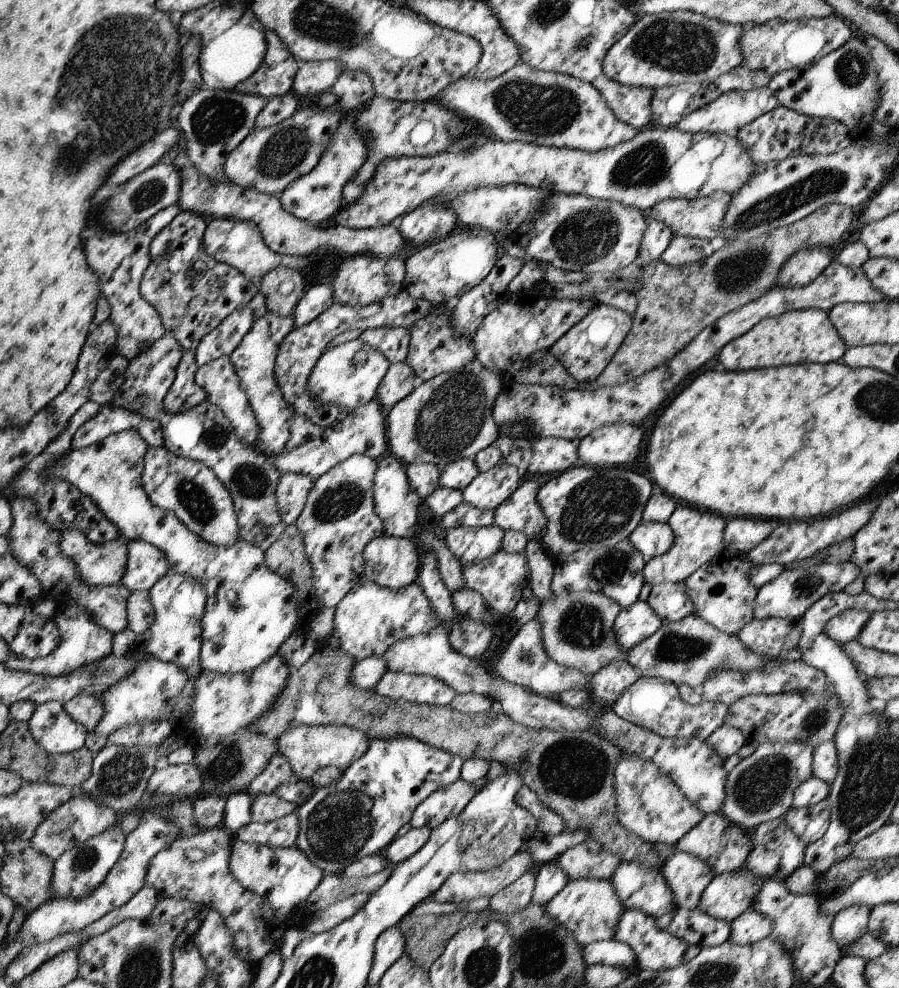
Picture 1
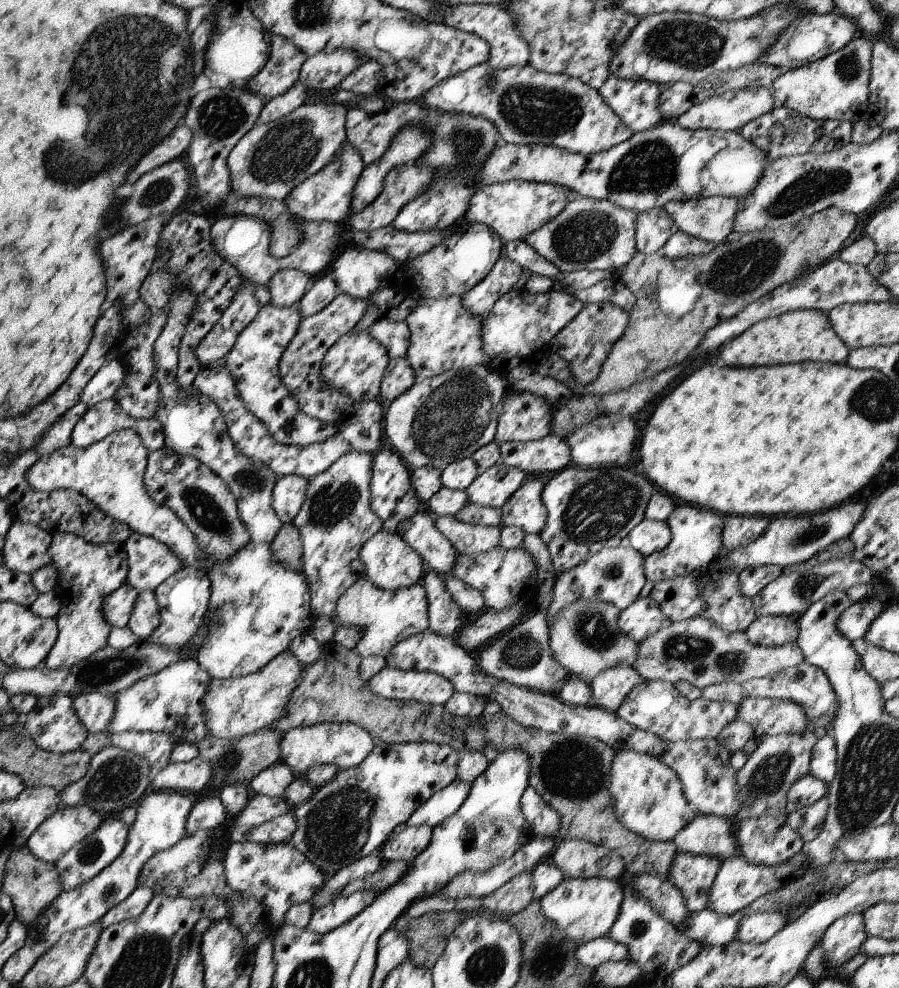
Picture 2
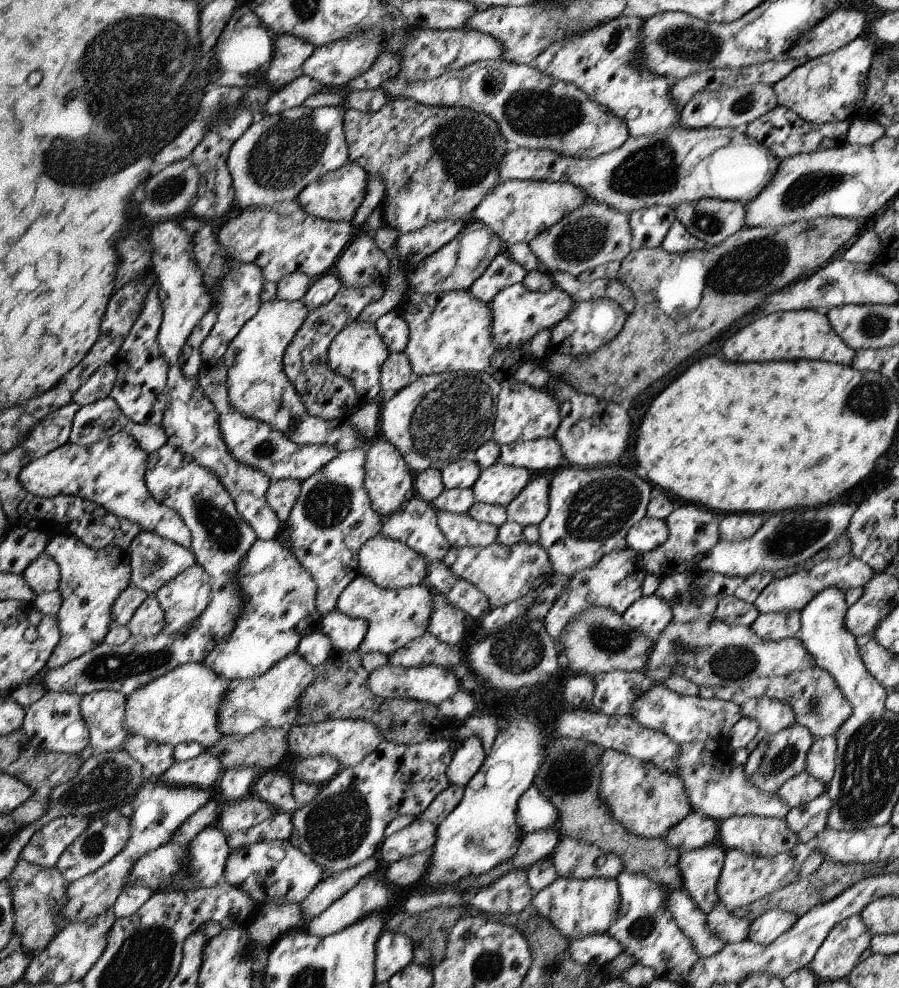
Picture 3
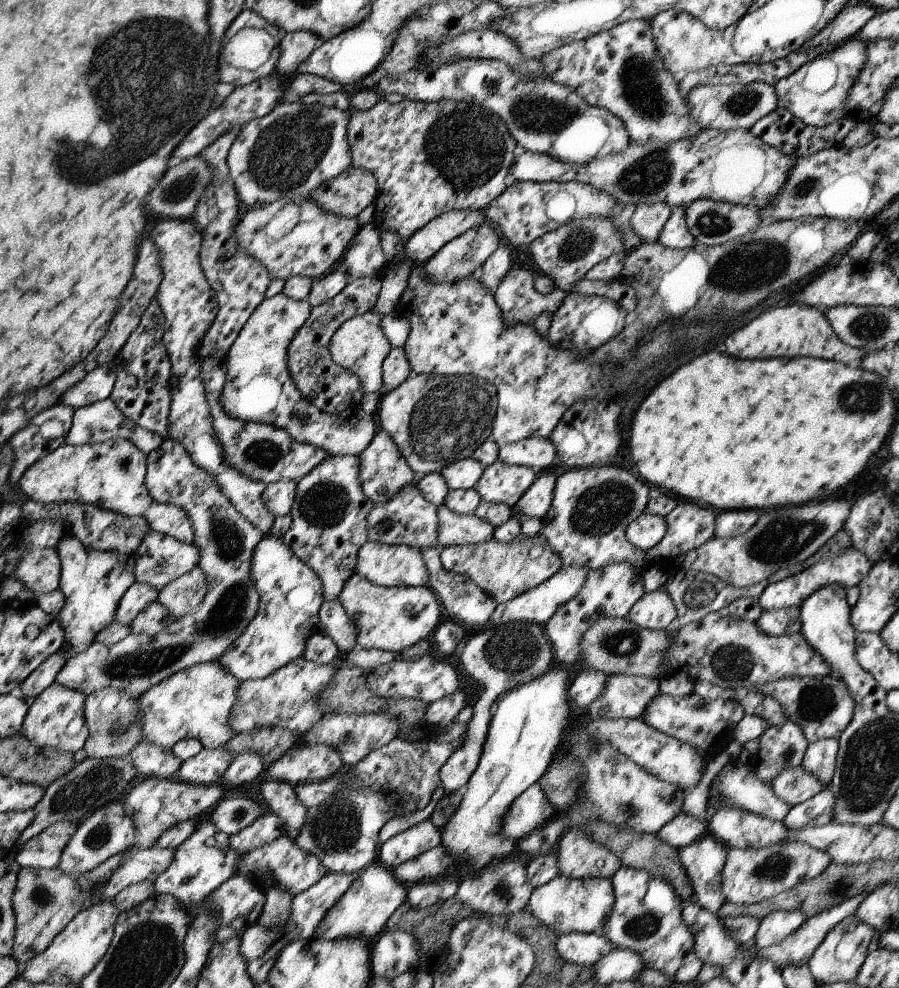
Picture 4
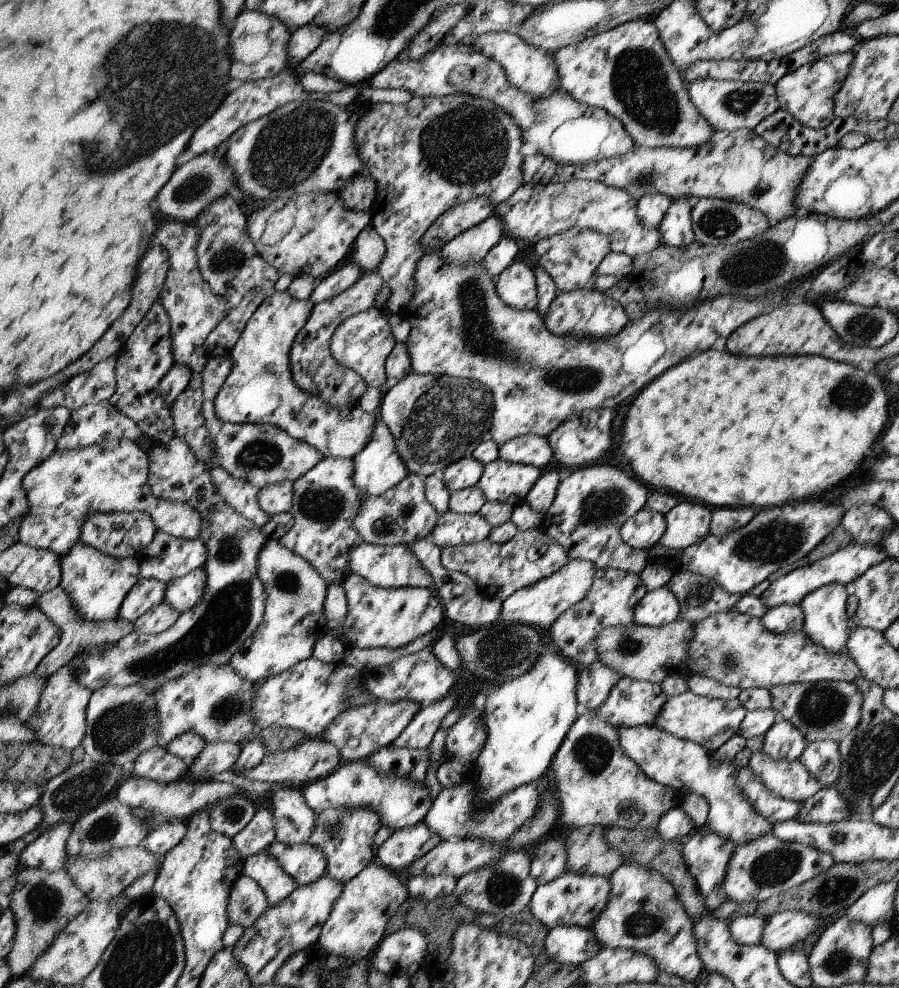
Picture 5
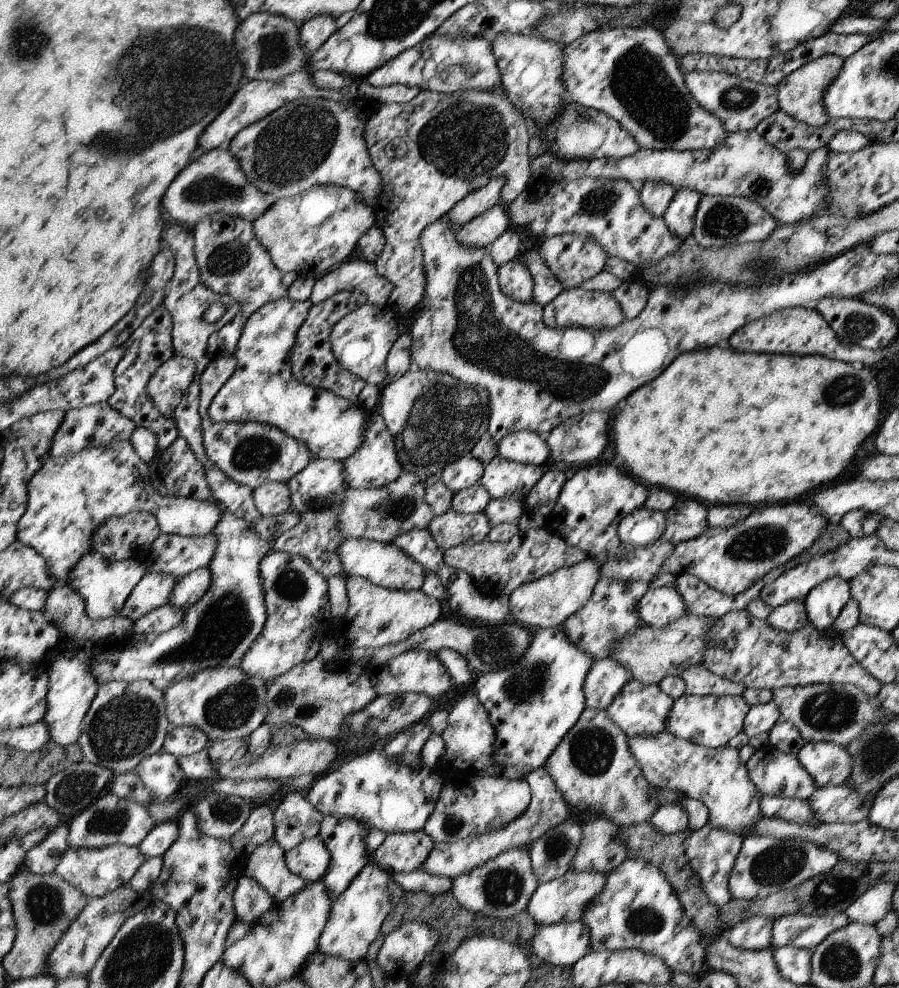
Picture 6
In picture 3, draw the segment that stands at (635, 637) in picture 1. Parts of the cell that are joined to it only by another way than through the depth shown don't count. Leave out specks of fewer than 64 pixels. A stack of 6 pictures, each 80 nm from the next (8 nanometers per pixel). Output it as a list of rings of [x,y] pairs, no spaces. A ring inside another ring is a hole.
[[[642,595],[633,602],[622,614],[623,621],[648,636],[652,641],[658,636],[670,621],[673,614],[670,605],[660,597]]]

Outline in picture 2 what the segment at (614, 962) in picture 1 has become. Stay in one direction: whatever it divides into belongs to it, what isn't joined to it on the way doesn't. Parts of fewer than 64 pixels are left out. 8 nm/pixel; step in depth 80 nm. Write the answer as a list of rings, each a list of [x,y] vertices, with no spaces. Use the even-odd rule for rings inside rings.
[[[598,937],[579,945],[576,958],[584,967],[590,969],[608,961],[625,961],[629,958],[629,950],[624,943],[606,937]]]

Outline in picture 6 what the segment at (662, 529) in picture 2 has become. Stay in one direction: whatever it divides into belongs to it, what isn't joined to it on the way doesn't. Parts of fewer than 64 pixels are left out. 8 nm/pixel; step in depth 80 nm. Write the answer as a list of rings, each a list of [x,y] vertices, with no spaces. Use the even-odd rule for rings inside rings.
[[[642,506],[627,514],[617,526],[623,546],[642,548],[662,538],[666,528],[665,513]]]

